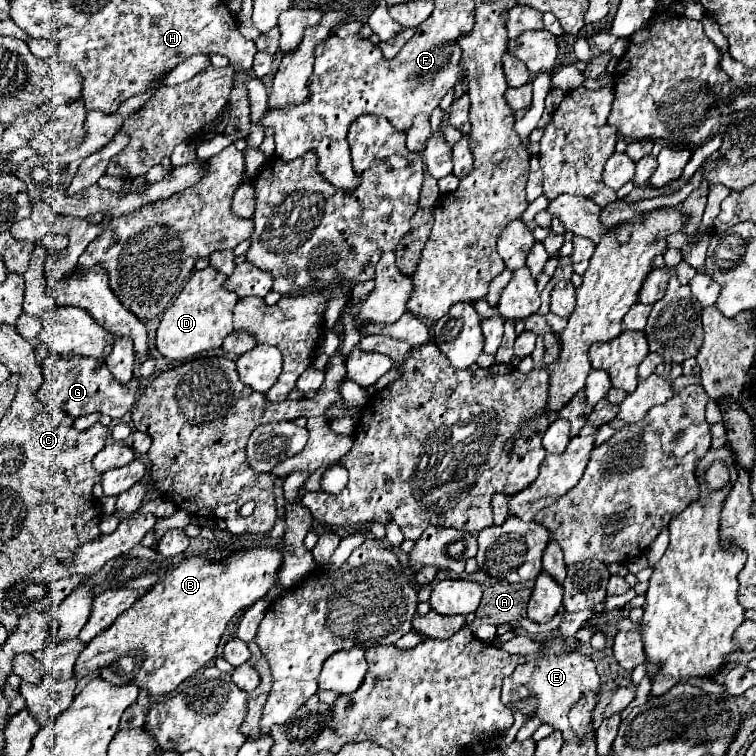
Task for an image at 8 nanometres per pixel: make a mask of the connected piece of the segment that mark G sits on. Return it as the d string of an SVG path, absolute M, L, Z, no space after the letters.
M50 356L42 364L44 384L42 384L42 404L48 410L64 410L72 418L100 412L112 418L122 418L136 400L138 378L134 378L128 386L118 384L106 364L98 364L98 360L82 360L82 356Z

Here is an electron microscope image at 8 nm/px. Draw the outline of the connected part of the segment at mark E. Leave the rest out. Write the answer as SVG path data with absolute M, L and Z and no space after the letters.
M552 638L544 646L546 646L546 650L544 650L542 658L528 658L528 662L518 666L514 670L514 674L508 676L502 684L502 702L508 710L512 710L514 724L510 726L506 736L502 736L502 740L498 740L500 748L506 748L510 744L510 740L514 738L514 734L530 718L538 718L544 724L558 728L562 732L564 740L568 742L574 736L574 732L570 730L570 724L568 724L570 708L584 694L600 692L600 676L596 674L596 666L590 660L590 656L570 650L562 638Z

